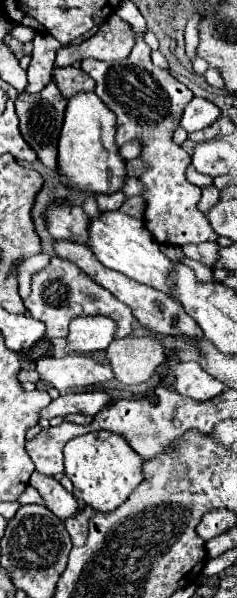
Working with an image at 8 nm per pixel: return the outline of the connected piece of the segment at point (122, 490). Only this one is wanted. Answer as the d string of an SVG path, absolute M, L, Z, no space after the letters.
M107 430L79 436L65 448L65 476L73 482L73 496L97 512L113 512L129 498L143 482L141 464L143 458L139 458L137 452L131 452L121 436Z

